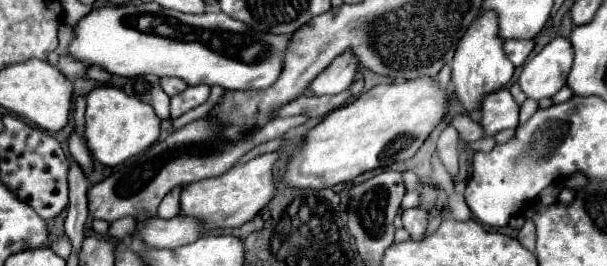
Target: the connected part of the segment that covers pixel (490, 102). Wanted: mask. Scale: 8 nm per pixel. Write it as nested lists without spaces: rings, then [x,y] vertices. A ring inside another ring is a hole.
[[[499,89],[481,105],[481,127],[487,137],[493,137],[501,129],[515,129],[519,125],[519,105],[511,97],[509,89]]]

